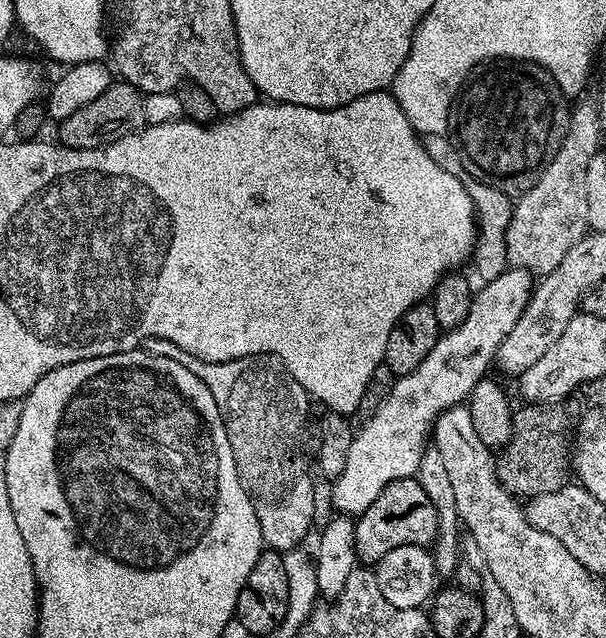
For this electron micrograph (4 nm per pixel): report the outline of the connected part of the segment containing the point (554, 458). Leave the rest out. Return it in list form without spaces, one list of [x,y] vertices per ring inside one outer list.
[[[525,402],[513,411],[513,430],[510,440],[496,455],[497,482],[518,500],[543,496],[543,492],[559,492],[571,478],[571,442],[565,439],[565,418],[550,403]]]

